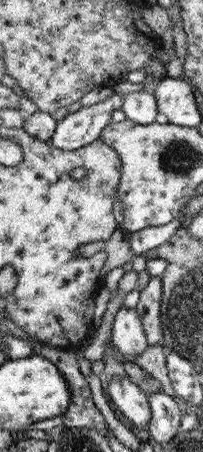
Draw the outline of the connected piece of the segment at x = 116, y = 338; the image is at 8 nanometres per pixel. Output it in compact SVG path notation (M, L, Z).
M120 306L110 329L111 344L120 354L129 357L141 355L147 348L139 316L133 308Z

